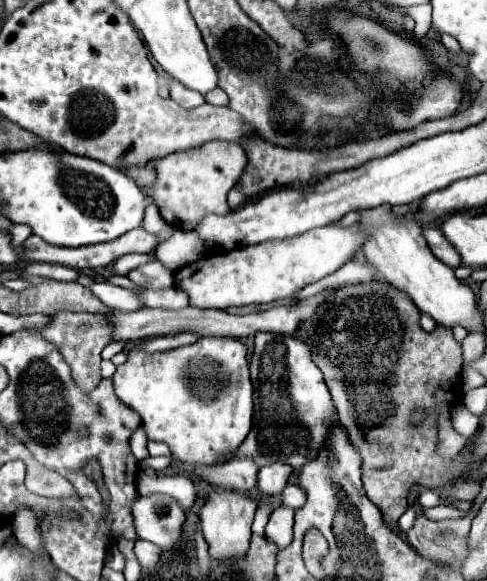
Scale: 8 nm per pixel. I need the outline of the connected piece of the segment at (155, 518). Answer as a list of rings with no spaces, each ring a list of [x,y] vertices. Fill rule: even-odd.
[[[138,495],[132,505],[134,529],[138,539],[156,543],[162,549],[178,547],[184,511],[176,499],[168,495]]]

